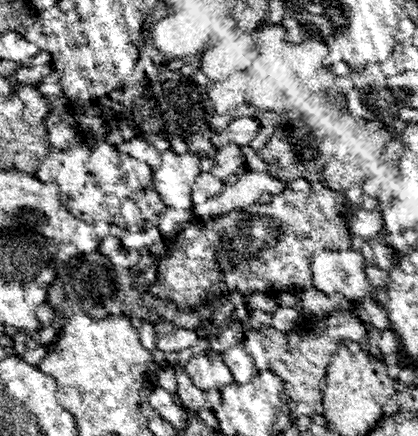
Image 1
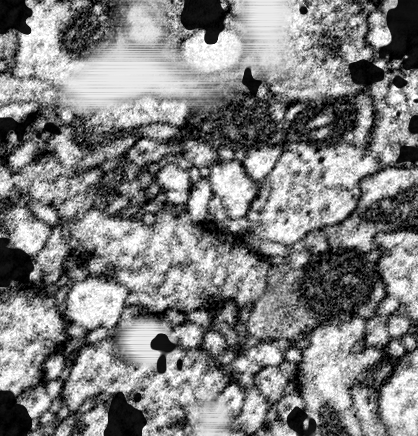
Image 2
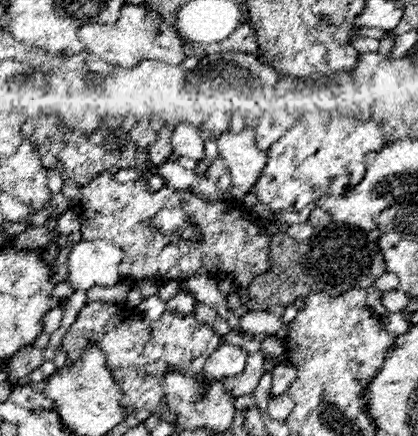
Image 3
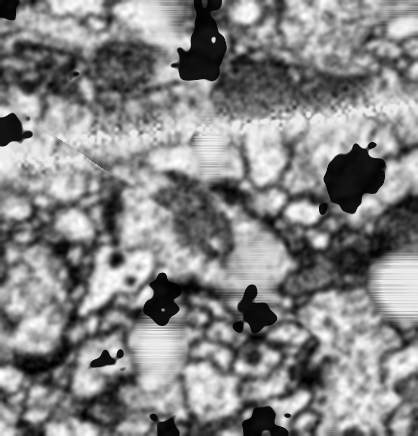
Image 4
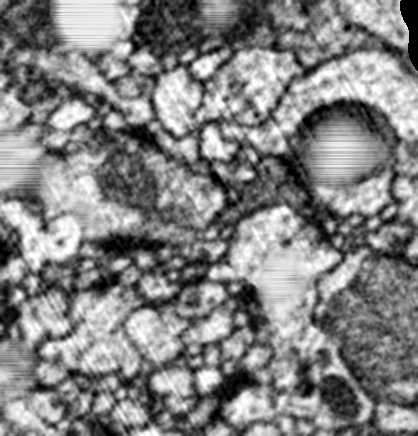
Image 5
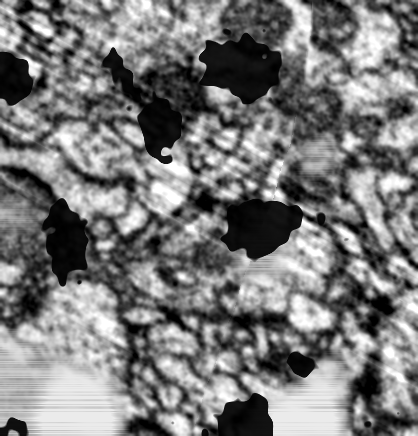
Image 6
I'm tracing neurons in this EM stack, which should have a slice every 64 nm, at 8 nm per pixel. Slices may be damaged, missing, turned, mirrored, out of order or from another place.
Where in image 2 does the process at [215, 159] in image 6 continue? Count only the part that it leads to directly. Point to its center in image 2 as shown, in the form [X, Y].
[171, 177]

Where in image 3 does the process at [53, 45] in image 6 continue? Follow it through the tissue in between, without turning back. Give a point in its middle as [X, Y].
[362, 44]

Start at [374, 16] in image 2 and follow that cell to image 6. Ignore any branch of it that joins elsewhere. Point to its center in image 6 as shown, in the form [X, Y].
[37, 22]

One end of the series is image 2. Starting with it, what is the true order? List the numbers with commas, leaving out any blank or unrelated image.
2, 3, 1, 4, 5, 6

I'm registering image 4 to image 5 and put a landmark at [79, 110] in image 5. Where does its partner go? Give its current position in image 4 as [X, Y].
[169, 154]

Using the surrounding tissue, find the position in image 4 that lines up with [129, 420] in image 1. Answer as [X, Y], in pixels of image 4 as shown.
[334, 415]

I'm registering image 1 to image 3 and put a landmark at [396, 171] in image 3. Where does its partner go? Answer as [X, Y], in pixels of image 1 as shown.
[25, 204]

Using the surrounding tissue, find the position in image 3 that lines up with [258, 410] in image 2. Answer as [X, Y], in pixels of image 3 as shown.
[253, 378]

